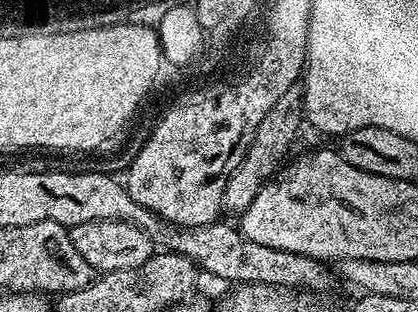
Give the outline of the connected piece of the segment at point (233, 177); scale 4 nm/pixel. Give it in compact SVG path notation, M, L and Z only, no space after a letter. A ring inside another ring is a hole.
M296 84L288 91L284 91L284 95L280 95L280 99L276 99L274 106L268 110L268 115L264 115L264 119L260 119L260 123L249 138L236 167L231 169L230 178L226 181L222 196L222 208L227 214L229 212L234 215L243 213L248 207L248 203L252 203L252 199L256 199L262 186L282 168L287 160L286 152L289 151L290 144L293 143L294 136L297 135L301 125L304 125L302 86Z

